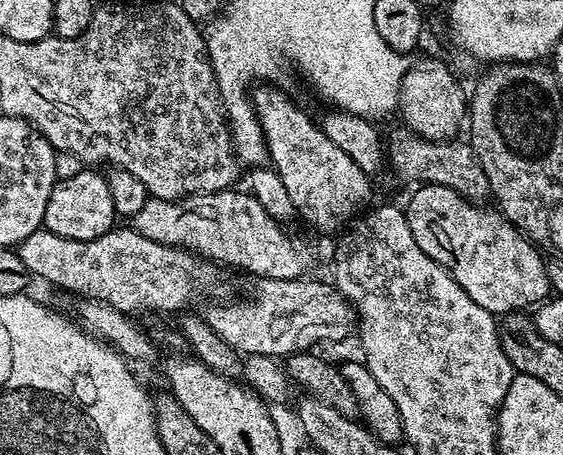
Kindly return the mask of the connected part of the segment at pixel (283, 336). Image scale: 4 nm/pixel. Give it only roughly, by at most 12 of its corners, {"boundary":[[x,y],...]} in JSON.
{"boundary":[[257,279],[203,318],[242,356],[337,343],[359,320],[332,282]]}

